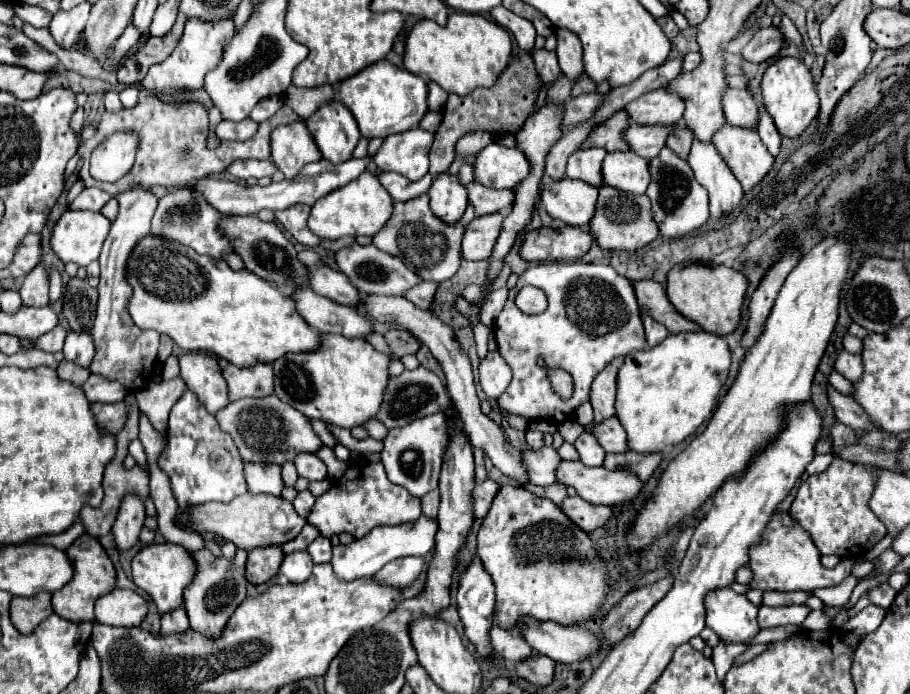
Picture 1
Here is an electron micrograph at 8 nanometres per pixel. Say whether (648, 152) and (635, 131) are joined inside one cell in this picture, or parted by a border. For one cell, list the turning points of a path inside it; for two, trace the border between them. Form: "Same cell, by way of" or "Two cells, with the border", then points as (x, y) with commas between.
Same cell, by way of (646, 152)

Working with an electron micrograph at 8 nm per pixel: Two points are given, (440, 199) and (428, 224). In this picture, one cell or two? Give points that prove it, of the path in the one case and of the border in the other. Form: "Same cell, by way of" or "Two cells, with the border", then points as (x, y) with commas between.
Two cells, with the border (428, 193), (431, 210), (444, 223), (457, 223), (464, 216), (469, 203)

